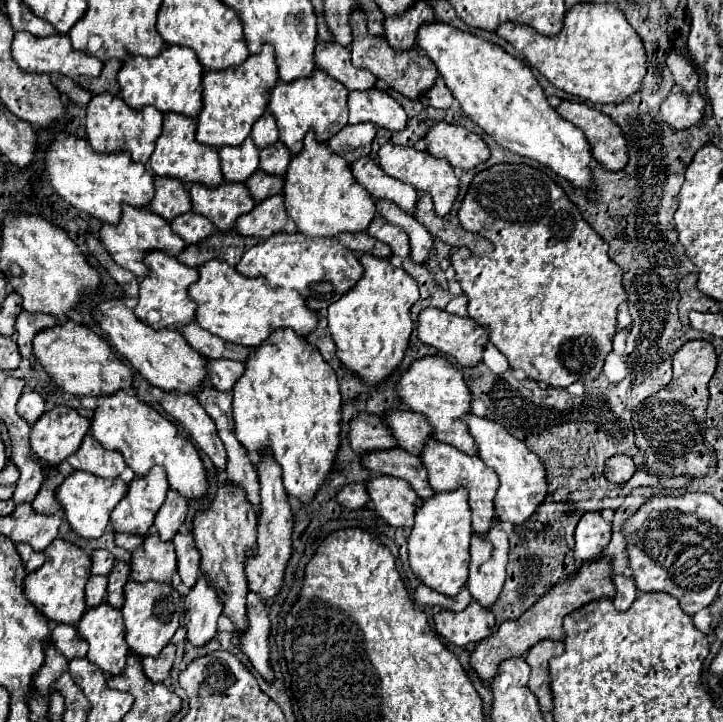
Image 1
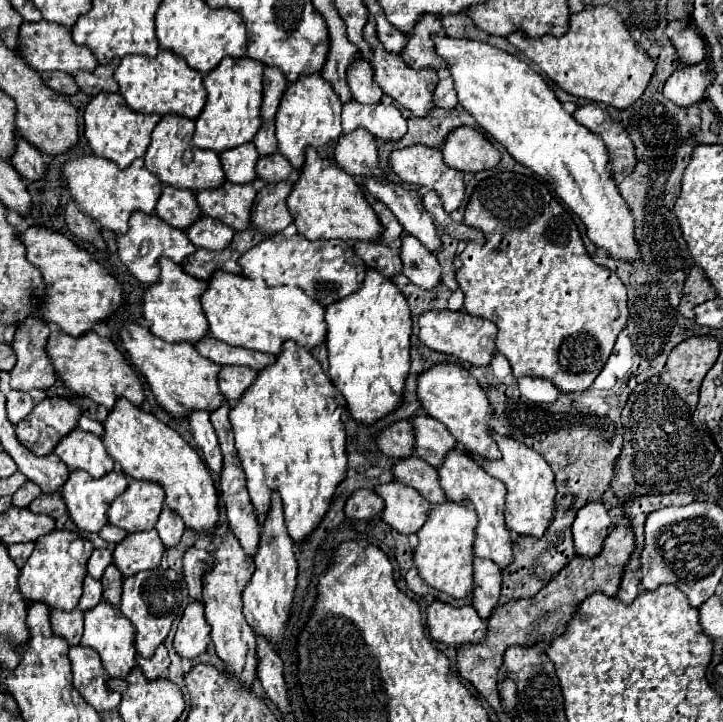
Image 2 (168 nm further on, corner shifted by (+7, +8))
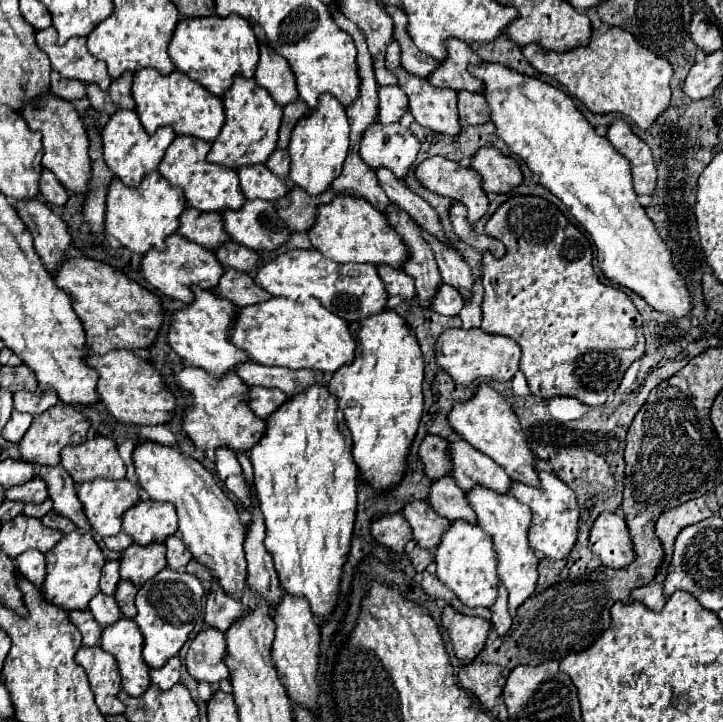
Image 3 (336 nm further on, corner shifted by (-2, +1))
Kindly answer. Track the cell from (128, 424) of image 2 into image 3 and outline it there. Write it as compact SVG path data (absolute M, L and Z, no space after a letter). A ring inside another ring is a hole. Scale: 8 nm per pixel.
M154 441L136 445L132 461L138 483L150 499L170 501L176 507L178 531L182 533L182 541L188 545L190 553L212 571L212 577L220 581L226 593L240 595L248 575L242 549L246 527L240 521L236 505L224 495L212 473L200 461L184 455L178 447Z

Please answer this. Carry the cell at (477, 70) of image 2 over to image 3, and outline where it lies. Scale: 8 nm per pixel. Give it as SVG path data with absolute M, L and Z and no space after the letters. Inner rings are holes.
M446 39L446 59L428 75L428 81L434 87L450 87L456 91L480 91L484 81L482 93L490 107L490 121L496 125L496 135L514 155L524 159L530 171L538 175L540 185L550 189L550 193L566 205L578 225L590 233L598 249L598 267L602 273L618 285L636 291L650 307L672 313L674 317L684 317L692 307L688 287L674 269L670 249L658 235L644 207L636 201L630 163L606 137L594 131L562 89L522 75L502 63L480 61L468 43Z

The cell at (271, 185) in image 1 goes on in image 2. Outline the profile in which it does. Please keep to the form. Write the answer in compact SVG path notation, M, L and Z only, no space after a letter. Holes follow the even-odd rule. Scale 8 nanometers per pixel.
M279 152L269 154L269 156L261 156L257 162L257 176L265 182L283 182L289 178L291 174L291 164L285 156L281 156Z

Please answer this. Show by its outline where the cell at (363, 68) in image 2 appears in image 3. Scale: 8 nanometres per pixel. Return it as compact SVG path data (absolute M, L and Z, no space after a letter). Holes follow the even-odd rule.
M398 85L390 87L378 87L378 121L382 125L390 125L402 117L402 113L408 107L408 97L402 93Z

